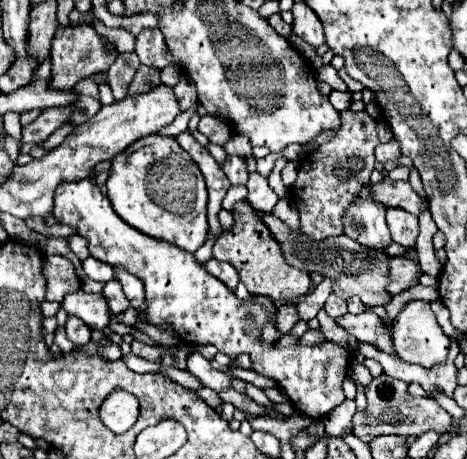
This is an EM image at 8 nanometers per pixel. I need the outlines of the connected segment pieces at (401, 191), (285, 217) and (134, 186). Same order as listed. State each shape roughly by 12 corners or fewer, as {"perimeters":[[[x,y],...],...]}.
{"perimeters":[[[384,177],[368,183],[384,207],[414,215],[428,207],[406,181]],[[280,199],[272,213],[291,231],[300,230],[298,210]],[[174,137],[116,155],[120,217],[188,253],[208,235],[204,177]]]}

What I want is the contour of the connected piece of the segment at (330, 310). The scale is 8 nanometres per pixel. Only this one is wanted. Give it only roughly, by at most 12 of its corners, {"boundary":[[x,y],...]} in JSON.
{"boundary":[[334,293],[326,299],[324,311],[340,317],[346,311],[346,301]]}

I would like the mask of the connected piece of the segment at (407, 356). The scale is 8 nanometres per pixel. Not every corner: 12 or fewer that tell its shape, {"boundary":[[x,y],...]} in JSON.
{"boundary":[[410,301],[392,325],[396,355],[432,367],[450,339],[426,301]]}

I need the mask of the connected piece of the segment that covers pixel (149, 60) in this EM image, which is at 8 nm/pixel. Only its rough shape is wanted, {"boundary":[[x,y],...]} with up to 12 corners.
{"boundary":[[160,29],[136,37],[140,63],[164,69],[172,63]]}

